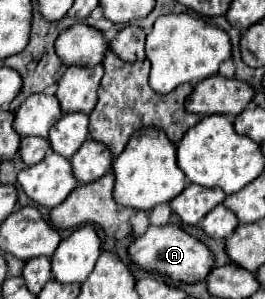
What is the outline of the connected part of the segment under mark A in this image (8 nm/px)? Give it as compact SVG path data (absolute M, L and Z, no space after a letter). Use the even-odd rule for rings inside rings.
M151 225L145 235L137 237L131 243L129 255L133 263L137 263L139 267L149 269L161 277L169 277L171 281L181 281L181 283L205 281L205 275L209 275L209 271L215 265L215 257L211 249L203 241L195 239L193 235L189 235L187 231L175 225L167 225L167 227Z

